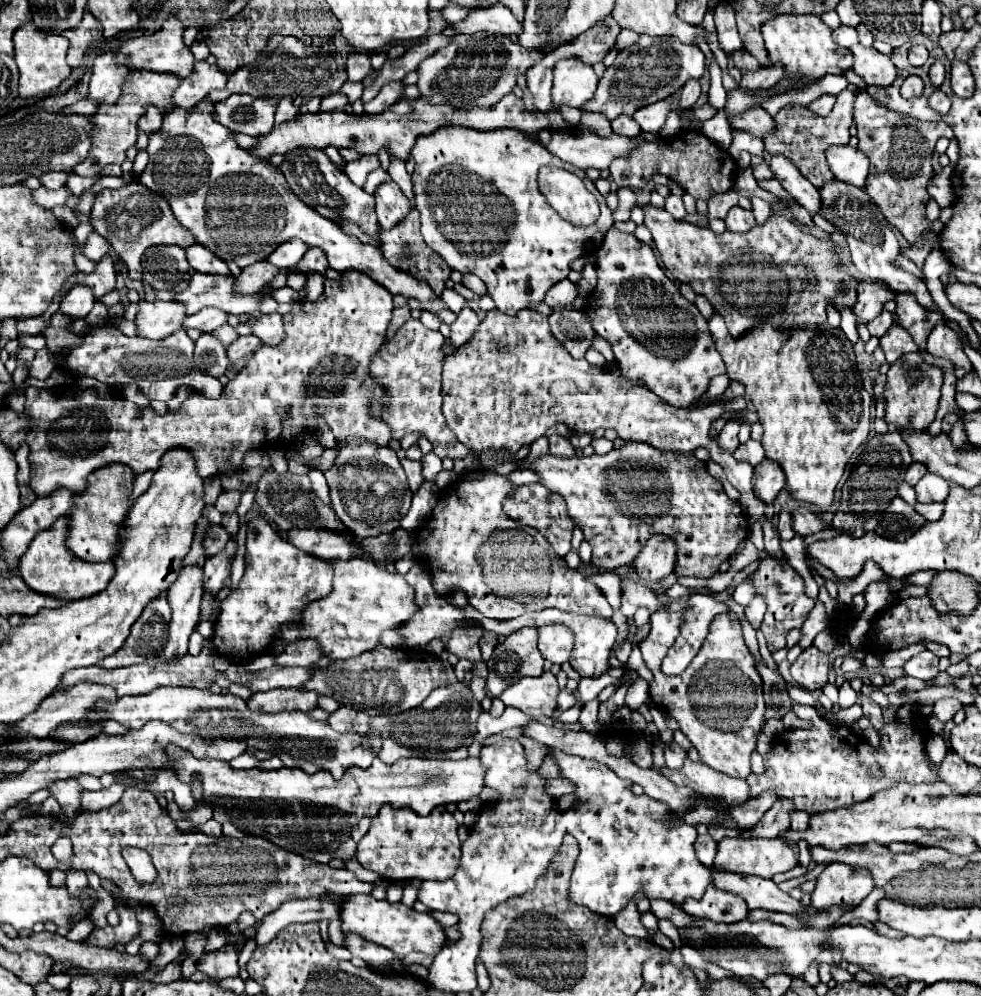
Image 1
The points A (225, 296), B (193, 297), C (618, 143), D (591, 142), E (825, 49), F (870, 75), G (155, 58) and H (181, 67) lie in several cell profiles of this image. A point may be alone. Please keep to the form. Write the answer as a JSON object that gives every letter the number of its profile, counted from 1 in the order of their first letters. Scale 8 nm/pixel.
{"A":1,"B":1,"C":2,"D":2,"E":3,"F":4,"G":5,"H":5}

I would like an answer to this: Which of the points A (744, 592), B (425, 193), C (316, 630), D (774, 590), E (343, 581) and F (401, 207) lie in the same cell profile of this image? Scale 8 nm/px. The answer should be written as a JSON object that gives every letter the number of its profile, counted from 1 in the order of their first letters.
{"A":1,"B":2,"C":3,"D":4,"E":3,"F":5}

